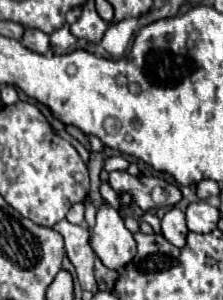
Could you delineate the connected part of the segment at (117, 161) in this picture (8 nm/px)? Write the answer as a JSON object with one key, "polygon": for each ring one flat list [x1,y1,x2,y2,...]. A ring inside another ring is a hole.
{"polygon":[[108,156,104,158,104,170,112,172,112,170,126,170,128,168,128,160,124,156]]}

